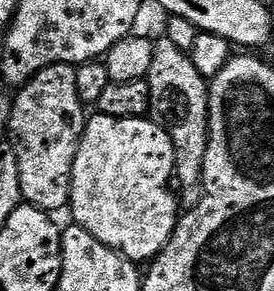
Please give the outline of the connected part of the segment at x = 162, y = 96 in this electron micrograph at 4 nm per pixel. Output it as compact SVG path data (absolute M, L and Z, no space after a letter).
M164 37L158 40L155 43L155 52L153 53L153 63L151 68L149 69L149 73L147 74L146 80L147 88L149 89L149 93L151 94L151 110L149 112L150 118L154 120L154 122L158 123L160 127L163 127L169 133L169 137L173 141L173 149L175 150L175 174L174 178L179 179L179 183L183 186L183 199L181 195L181 203L184 208L190 209L195 206L196 203L199 202L201 198L201 184L203 182L203 162L205 161L205 149L207 148L207 96L209 94L209 83L208 80L204 79L201 73L197 73L197 69L193 65L193 61L191 60L190 54L186 50L183 51L178 47L177 44L171 40L171 37Z

